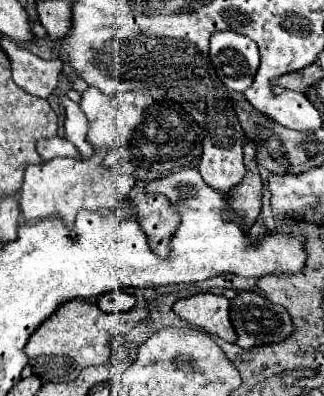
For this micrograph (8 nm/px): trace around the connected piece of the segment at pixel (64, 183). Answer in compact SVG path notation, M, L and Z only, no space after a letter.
M96 148L94 154L88 160L82 158L52 158L48 162L28 166L24 184L20 188L20 210L24 220L40 220L40 218L50 218L58 216L72 226L76 212L80 208L84 210L100 210L100 208L110 208L110 210L120 210L124 200L128 198L130 190L136 184L134 176L128 174L116 174L110 168L102 164L106 156L106 150Z

